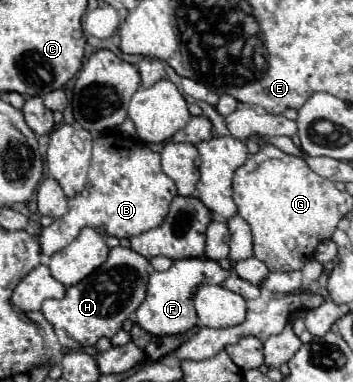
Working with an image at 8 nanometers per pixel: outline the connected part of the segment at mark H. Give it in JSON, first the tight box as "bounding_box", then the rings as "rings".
{"bounding_box":[41,247,149,351],"rings":[[[115,247],[109,251],[107,261],[83,281],[69,287],[63,299],[45,301],[41,313],[53,325],[59,343],[71,351],[79,351],[83,347],[95,345],[101,337],[111,339],[121,329],[123,321],[129,319],[129,315],[135,313],[135,309],[145,299],[147,279],[149,261],[131,249]]]}

